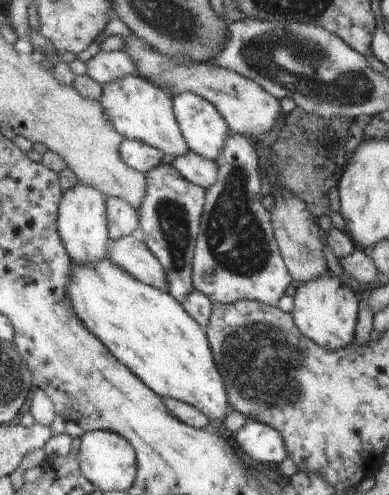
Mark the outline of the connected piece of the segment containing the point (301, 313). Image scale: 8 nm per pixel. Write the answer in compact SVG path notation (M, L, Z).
M326 271L318 278L300 283L293 296L294 310L291 312L296 326L316 344L330 350L348 346L355 340L359 298L346 281L336 274Z

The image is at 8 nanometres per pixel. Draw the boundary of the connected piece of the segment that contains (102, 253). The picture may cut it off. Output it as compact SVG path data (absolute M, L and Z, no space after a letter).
M76 183L63 191L57 218L59 237L71 262L93 263L108 256L109 234L107 229L107 206L105 196L96 187Z

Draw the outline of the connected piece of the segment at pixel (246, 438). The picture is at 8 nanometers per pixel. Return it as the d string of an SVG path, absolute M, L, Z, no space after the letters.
M248 420L233 437L234 442L260 464L280 464L287 457L282 437L264 423Z

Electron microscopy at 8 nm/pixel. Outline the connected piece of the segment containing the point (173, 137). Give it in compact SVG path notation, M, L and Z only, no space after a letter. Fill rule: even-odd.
M140 74L124 75L105 84L98 102L107 112L116 132L124 138L141 140L164 154L174 154L176 157L190 151L175 119L173 97Z

